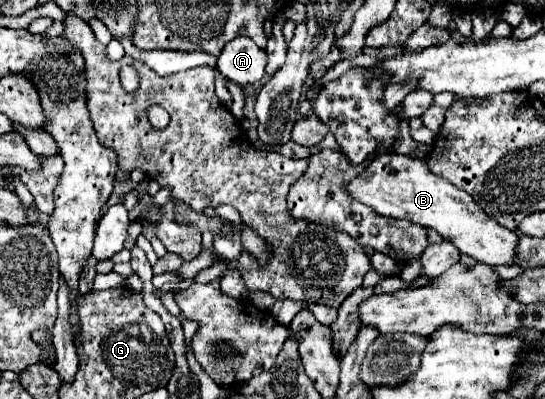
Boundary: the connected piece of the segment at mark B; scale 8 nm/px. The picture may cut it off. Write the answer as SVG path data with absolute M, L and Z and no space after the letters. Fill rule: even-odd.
M378 155L370 167L354 177L346 191L360 203L372 207L378 215L392 219L408 219L412 223L436 229L444 239L452 241L454 247L486 265L512 265L516 261L518 233L498 225L488 217L478 203L458 187L450 185L446 179L430 173L424 159L414 159L406 155Z

